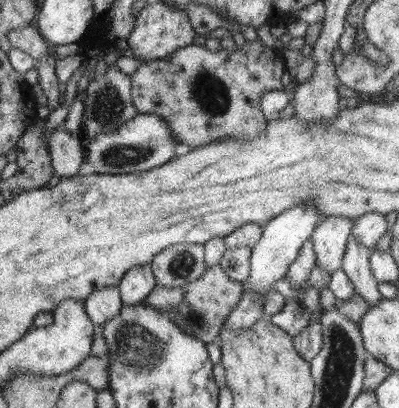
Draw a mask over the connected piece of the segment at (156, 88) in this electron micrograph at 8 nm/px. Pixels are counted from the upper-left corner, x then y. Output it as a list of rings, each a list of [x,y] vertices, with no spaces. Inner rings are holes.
[[[260,38],[246,41],[242,48],[234,47],[230,52],[223,48],[211,52],[205,46],[189,44],[163,59],[143,62],[138,66],[129,76],[132,102],[138,113],[152,113],[167,120],[174,140],[178,144],[188,144],[190,148],[227,138],[250,140],[252,136],[263,132],[268,121],[260,110],[259,98],[264,96],[264,92],[287,91],[281,82],[287,70],[282,51],[281,46],[275,49],[266,47]]]

